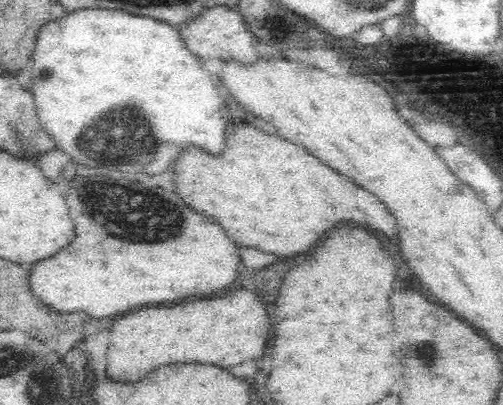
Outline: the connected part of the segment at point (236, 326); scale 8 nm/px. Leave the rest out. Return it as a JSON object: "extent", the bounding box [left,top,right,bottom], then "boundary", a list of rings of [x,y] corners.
{"extent":[106,286,270,380],"boundary":[[[232,286],[230,290],[224,290],[220,294],[180,302],[176,306],[132,310],[120,320],[116,320],[112,326],[112,338],[106,352],[108,374],[120,380],[134,380],[134,378],[140,378],[146,370],[168,362],[212,362],[224,368],[233,367],[235,364],[244,362],[246,358],[258,358],[264,354],[262,350],[266,348],[268,330],[270,330],[268,326],[270,326],[270,316],[266,312],[262,296],[254,290],[246,290],[244,286]]]}

